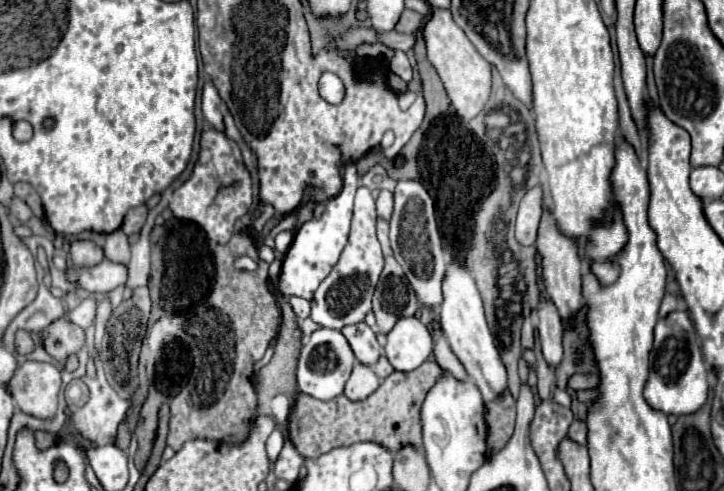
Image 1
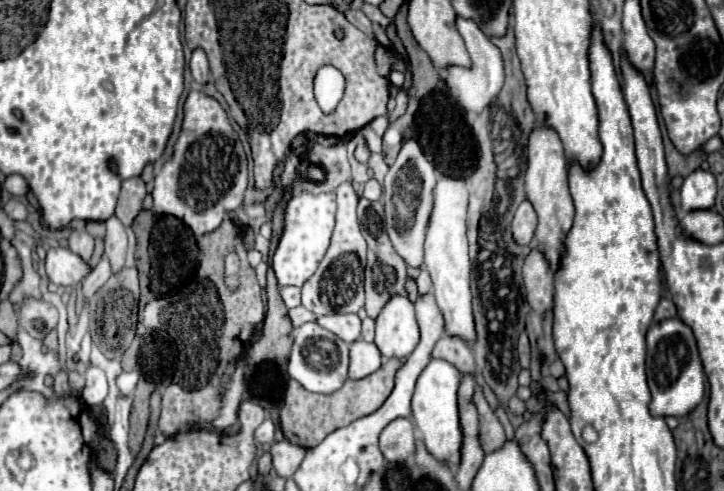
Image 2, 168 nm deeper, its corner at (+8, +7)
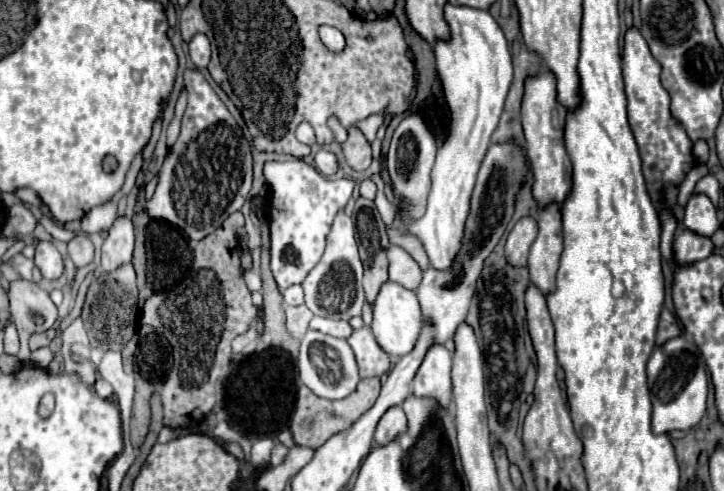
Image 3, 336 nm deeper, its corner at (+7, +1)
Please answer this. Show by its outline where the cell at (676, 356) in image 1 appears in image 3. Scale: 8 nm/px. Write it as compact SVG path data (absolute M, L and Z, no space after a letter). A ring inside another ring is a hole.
M685 335L673 337L671 341L655 347L647 363L647 381L653 403L653 431L669 433L673 429L687 431L695 427L705 415L707 403L707 369L705 361L693 341Z

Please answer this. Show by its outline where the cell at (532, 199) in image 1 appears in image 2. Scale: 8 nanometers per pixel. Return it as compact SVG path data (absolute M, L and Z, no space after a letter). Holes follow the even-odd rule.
M522 201L512 219L512 237L518 245L530 245L536 231L536 213L530 201Z

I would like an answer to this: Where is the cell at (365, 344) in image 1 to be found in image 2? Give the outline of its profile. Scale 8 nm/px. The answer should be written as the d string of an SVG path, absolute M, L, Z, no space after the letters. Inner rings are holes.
M334 313L334 315L324 315L324 317L318 317L316 319L324 329L336 333L340 339L344 339L346 343L352 343L354 339L360 337L360 327L362 327L362 321L358 315L340 315L340 313Z

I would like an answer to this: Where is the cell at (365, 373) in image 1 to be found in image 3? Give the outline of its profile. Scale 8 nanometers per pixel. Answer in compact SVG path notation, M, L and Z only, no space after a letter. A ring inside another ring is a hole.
M369 327L355 329L355 333L347 339L351 345L357 365L359 365L359 377L375 377L389 371L389 355L379 347Z

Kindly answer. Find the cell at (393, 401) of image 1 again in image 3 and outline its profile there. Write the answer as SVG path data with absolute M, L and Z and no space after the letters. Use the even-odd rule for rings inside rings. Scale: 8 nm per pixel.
M369 377L369 379L361 379L355 393L351 393L349 397L341 399L341 401L329 401L329 399L321 399L317 395L313 395L307 387L301 387L297 393L297 405L295 405L295 413L291 417L291 433L295 439L295 445L301 447L311 447L311 449L319 449L333 433L339 433L347 427L351 427L365 411L371 409L371 405L375 403L377 395L381 391L381 379L379 377Z

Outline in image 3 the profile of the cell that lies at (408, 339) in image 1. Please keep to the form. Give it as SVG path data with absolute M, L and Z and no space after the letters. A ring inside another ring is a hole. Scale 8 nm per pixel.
M387 281L377 299L375 299L375 307L373 307L373 325L371 331L379 343L379 347L389 353L391 357L403 357L407 353L411 353L411 349L415 347L415 341L419 337L421 331L421 309L419 309L419 301L417 295L393 281Z

